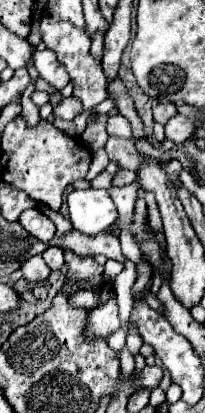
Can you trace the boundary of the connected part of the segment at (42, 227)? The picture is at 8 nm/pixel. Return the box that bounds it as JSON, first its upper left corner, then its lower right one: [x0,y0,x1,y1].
[18,208,54,242]

